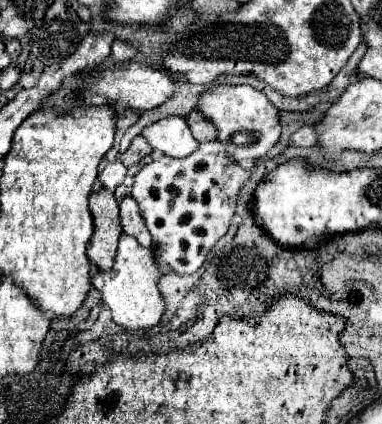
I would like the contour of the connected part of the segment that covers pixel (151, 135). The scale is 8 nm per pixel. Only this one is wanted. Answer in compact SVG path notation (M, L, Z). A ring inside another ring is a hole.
M169 116L163 122L155 122L143 130L143 136L157 152L173 158L185 158L199 146L189 130L189 124L179 116Z

